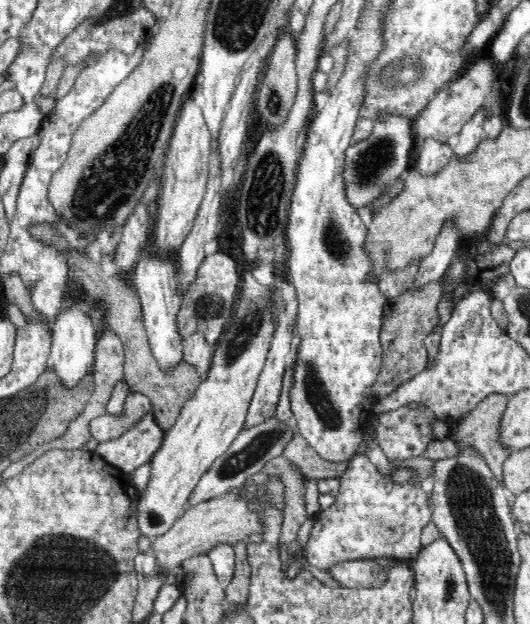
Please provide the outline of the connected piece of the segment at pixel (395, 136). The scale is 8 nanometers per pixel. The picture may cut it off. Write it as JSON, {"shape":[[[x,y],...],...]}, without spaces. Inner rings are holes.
{"shape":[[[394,112],[378,114],[374,120],[374,128],[369,139],[355,143],[352,139],[350,148],[346,150],[343,172],[345,190],[348,201],[354,209],[363,213],[368,203],[380,198],[383,192],[394,182],[400,180],[408,170],[411,162],[414,135],[412,124],[413,118],[408,118],[406,112]],[[392,114],[398,114],[392,116]]]}

